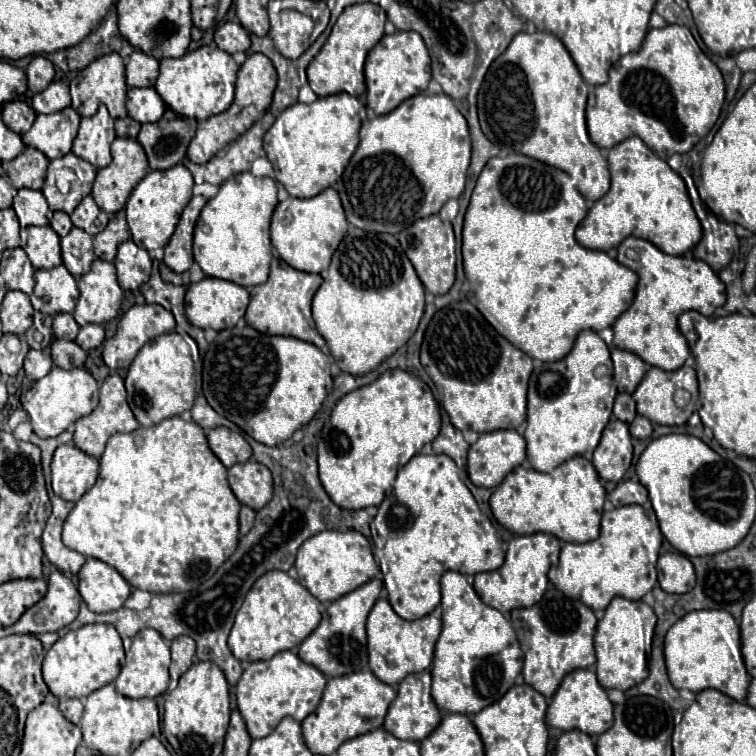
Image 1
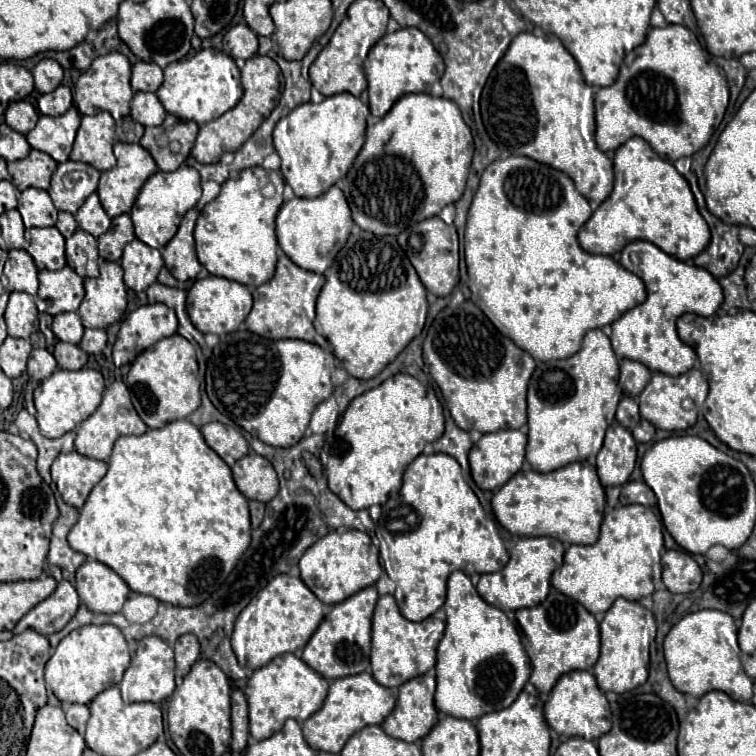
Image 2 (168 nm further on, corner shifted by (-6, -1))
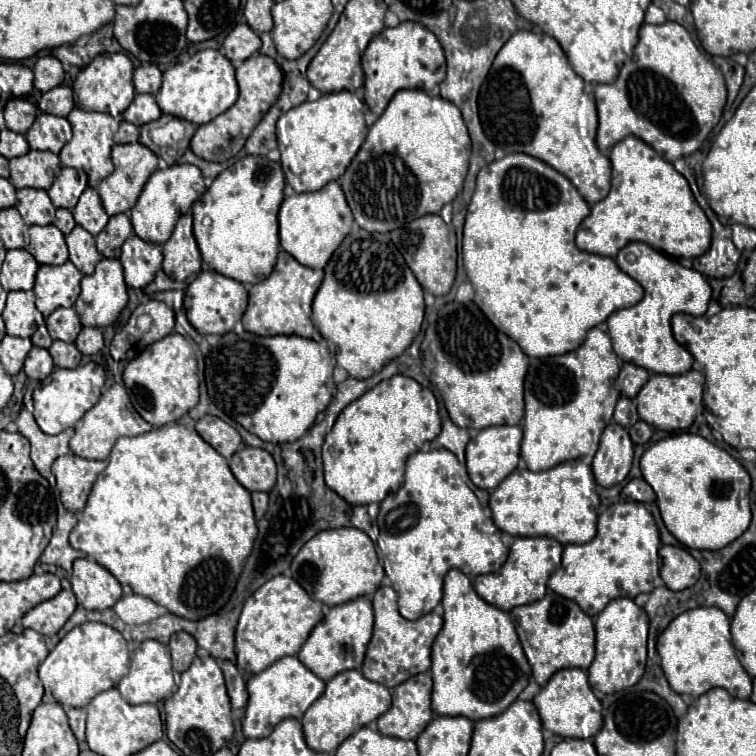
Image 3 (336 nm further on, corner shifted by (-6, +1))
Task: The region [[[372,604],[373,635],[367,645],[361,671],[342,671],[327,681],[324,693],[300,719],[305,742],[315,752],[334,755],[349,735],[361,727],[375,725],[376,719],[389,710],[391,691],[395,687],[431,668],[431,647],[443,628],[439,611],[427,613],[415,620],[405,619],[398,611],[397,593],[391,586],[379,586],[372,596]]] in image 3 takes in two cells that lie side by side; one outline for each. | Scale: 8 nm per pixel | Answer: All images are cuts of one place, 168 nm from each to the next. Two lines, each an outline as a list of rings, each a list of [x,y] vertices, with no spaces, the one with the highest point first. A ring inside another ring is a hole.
[[[379,586],[372,596],[372,604],[374,611],[373,635],[365,651],[361,673],[369,681],[386,685],[392,691],[407,679],[430,670],[431,647],[435,637],[443,628],[443,618],[436,610],[419,617],[419,619],[405,619],[398,611],[397,593],[391,586]]]
[[[355,669],[342,671],[326,682],[324,693],[300,719],[305,742],[315,752],[334,755],[349,735],[361,727],[375,725],[376,719],[389,710],[391,703],[392,692],[386,685],[369,681]]]

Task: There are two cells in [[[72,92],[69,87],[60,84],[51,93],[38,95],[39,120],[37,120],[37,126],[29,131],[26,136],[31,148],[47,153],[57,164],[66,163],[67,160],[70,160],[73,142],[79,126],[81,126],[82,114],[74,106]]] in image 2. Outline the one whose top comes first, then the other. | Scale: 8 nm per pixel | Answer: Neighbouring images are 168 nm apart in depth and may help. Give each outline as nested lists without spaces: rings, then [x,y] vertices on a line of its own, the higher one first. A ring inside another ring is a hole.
[[[58,85],[51,93],[38,95],[38,112],[40,115],[59,116],[74,106],[72,90],[65,85]]]
[[[71,106],[63,115],[40,115],[37,126],[27,133],[26,139],[31,148],[47,153],[57,164],[66,163],[81,126],[81,116],[76,106]]]

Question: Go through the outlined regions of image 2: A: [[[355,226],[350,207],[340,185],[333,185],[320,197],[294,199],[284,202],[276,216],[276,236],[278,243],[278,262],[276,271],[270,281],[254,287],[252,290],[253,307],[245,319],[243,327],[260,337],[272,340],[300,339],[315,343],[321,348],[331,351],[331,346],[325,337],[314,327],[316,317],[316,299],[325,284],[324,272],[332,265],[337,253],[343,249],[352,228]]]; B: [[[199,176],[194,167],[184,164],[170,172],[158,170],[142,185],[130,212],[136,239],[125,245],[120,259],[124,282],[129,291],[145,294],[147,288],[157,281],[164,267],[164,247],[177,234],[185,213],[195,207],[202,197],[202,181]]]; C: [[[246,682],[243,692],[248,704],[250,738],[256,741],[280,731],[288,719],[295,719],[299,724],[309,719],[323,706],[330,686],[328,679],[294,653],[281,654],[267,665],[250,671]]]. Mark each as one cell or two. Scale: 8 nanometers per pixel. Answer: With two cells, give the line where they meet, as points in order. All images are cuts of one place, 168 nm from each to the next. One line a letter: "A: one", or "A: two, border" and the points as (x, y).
A: two, border (279, 248), (302, 268), (323, 274)
B: two, border (136, 238), (157, 248), (161, 252)
C: one

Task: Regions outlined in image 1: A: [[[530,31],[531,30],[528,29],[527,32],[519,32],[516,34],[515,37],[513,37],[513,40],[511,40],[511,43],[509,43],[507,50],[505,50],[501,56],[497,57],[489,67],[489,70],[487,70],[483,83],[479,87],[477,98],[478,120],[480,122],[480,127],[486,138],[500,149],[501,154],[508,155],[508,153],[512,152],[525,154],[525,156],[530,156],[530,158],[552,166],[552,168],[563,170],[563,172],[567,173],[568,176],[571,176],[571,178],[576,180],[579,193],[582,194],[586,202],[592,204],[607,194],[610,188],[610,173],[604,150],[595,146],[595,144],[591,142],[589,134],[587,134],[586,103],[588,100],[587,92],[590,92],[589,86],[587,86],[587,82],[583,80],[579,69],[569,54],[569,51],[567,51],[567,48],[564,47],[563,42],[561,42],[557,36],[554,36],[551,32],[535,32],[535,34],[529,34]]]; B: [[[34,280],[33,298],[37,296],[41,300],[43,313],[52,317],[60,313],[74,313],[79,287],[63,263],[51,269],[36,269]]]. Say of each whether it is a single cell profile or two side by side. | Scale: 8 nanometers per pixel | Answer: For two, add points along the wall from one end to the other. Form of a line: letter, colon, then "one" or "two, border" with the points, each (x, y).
A: one
B: one

